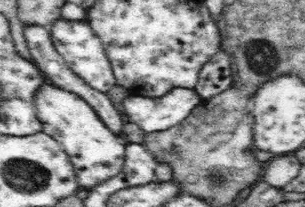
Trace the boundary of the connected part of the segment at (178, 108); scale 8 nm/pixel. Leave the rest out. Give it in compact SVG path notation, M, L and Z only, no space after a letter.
M176 87L160 99L126 97L122 106L129 122L139 125L145 133L164 131L183 123L202 104L196 90Z

